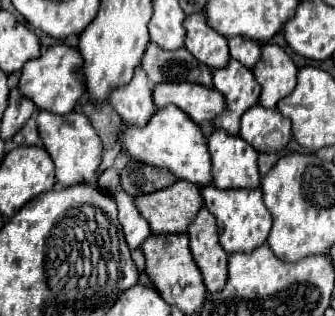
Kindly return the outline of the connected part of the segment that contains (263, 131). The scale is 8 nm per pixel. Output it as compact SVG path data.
M255 104L241 116L239 138L251 144L257 152L277 154L291 140L291 120L279 110Z

